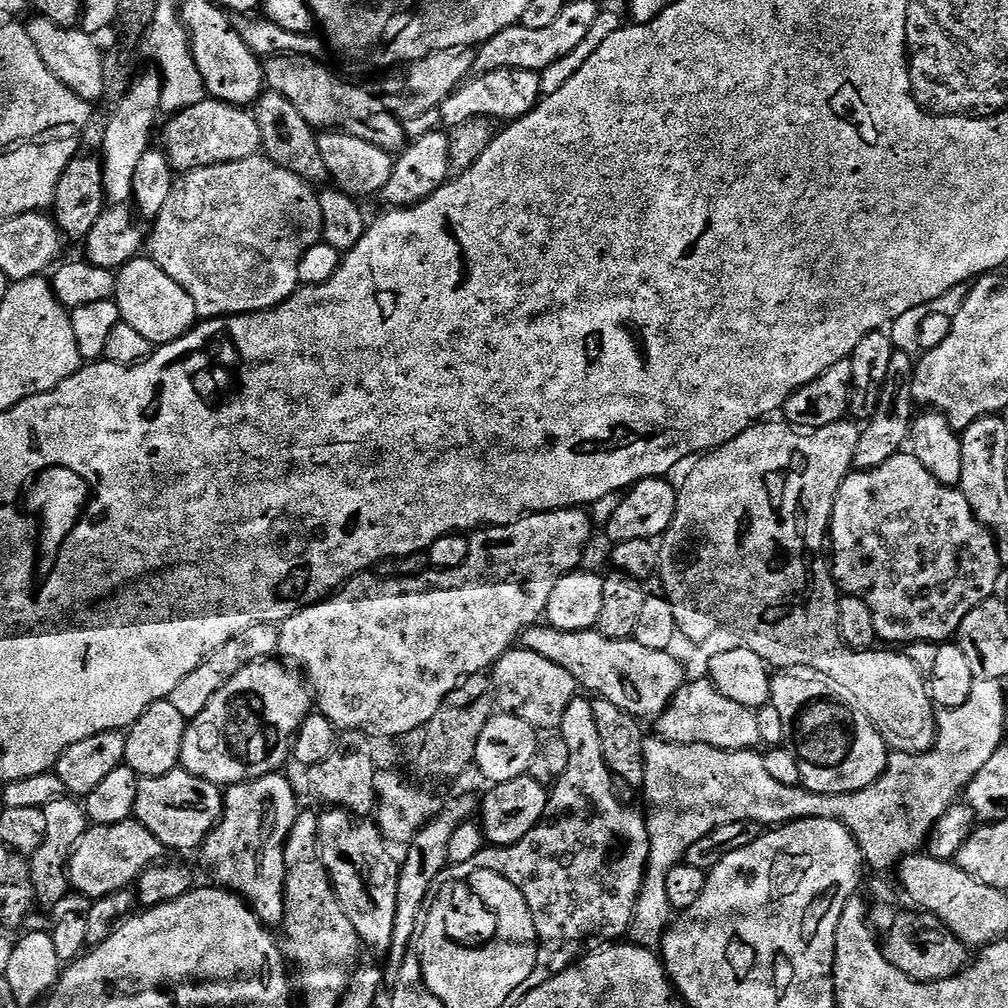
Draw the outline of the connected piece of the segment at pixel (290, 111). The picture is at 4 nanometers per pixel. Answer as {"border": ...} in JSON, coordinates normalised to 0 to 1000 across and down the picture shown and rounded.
{"border":[[[263,90],[252,104],[252,114],[256,129],[259,130],[261,154],[271,163],[280,165],[280,169],[288,169],[288,173],[311,185],[316,185],[320,179],[326,178],[323,161],[319,161],[319,149],[314,132],[304,121],[304,117],[300,117],[300,113],[296,113],[296,109],[292,109],[292,105],[288,105],[288,101],[280,97],[280,93]]]}

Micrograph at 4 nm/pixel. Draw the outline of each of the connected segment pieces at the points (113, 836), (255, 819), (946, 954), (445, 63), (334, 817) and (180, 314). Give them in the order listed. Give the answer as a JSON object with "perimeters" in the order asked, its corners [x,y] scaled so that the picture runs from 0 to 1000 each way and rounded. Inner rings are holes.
{"perimeters":[[[[134,813],[120,817],[97,817],[88,820],[71,844],[71,852],[67,854],[67,871],[74,884],[76,881],[81,888],[91,889],[92,894],[97,894],[111,886],[122,886],[126,877],[127,880],[134,878],[139,868],[152,860],[164,845],[157,831]]],[[[282,768],[261,770],[255,774],[245,774],[243,778],[229,779],[221,787],[222,805],[218,814],[202,833],[202,857],[217,880],[234,886],[250,906],[263,919],[282,916],[282,837],[296,809],[294,786]]],[[[916,903],[894,904],[881,918],[875,929],[875,943],[879,954],[911,976],[926,976],[950,968],[962,956],[962,941],[925,905]]],[[[451,48],[427,54],[418,60],[410,60],[386,70],[381,79],[379,98],[397,120],[406,121],[429,111],[439,104],[441,97],[448,94],[465,78],[472,52],[467,48]]],[[[321,804],[317,811],[317,850],[329,882],[333,884],[343,911],[362,938],[384,942],[391,927],[391,907],[395,899],[397,857],[389,850],[386,834],[372,816],[350,812],[344,806]]],[[[150,256],[130,258],[118,267],[115,275],[115,292],[113,295],[119,316],[124,321],[133,323],[141,335],[145,335],[153,343],[172,341],[189,329],[196,320],[192,296],[156,264]]]]}

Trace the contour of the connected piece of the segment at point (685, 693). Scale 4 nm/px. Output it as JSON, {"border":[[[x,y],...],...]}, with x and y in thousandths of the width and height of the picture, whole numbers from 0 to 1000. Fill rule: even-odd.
{"border":[[[684,674],[669,688],[660,706],[650,711],[650,729],[666,738],[699,738],[721,746],[740,746],[754,738],[752,712],[747,703],[732,700],[706,679],[705,674]]]}

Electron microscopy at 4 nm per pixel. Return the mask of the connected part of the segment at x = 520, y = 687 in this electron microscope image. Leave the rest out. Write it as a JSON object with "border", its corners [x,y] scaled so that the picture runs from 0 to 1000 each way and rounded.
{"border":[[[515,641],[501,647],[488,660],[487,671],[486,683],[490,688],[491,701],[497,707],[513,710],[533,724],[555,723],[562,700],[565,700],[565,696],[573,690],[571,674],[562,669],[558,661],[546,657],[546,653],[538,653],[538,649],[530,649]]]}

